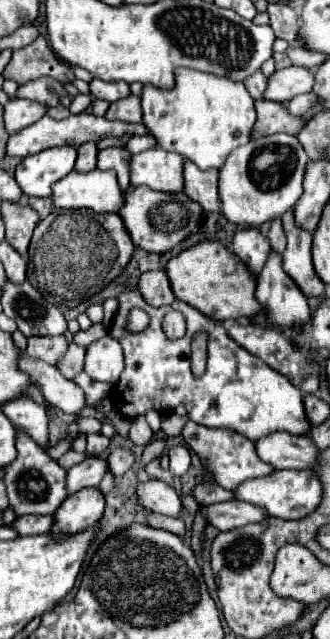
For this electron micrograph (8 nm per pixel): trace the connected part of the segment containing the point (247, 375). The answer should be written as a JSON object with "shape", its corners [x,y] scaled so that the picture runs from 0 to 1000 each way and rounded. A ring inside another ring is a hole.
{"shape":[[[415,451],[373,457],[361,463],[361,485],[330,513],[330,526],[367,535],[379,554],[379,579],[355,598],[367,610],[355,613],[348,629],[361,645],[385,654],[415,654],[452,638],[500,648],[536,632],[561,629],[567,648],[585,660],[627,670],[694,670],[767,692],[827,676],[918,682],[948,670],[918,642],[918,617],[870,595],[870,588],[821,579],[742,545],[724,545],[724,538],[688,526],[670,504],[615,495],[603,485],[548,469],[530,469],[518,479],[464,482],[433,469],[433,463],[421,463]],[[409,479],[439,485],[458,498],[433,520],[385,516],[385,498]],[[518,485],[555,488],[567,501],[567,541],[561,526],[542,532],[512,532],[494,520],[494,495]],[[597,520],[627,520],[627,579],[609,592],[591,592],[579,582],[579,538]]]}

